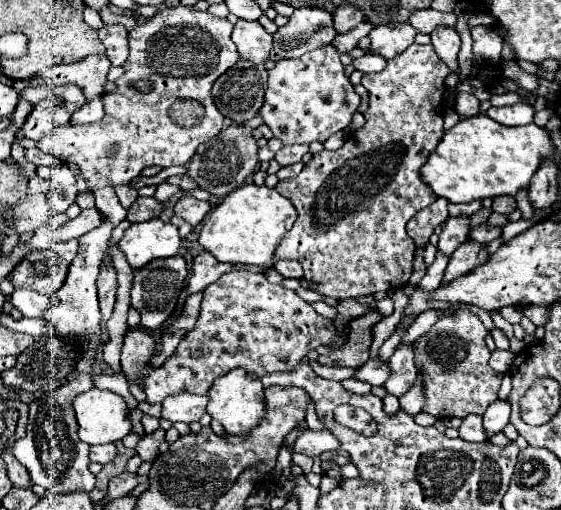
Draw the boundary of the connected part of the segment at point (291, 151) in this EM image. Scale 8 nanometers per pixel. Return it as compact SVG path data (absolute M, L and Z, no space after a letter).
M296 144L296 146L284 146L284 148L280 148L280 150L276 152L274 158L276 158L276 162L278 162L280 166L288 166L288 164L300 162L306 152L310 152L308 146L300 146L300 144Z

